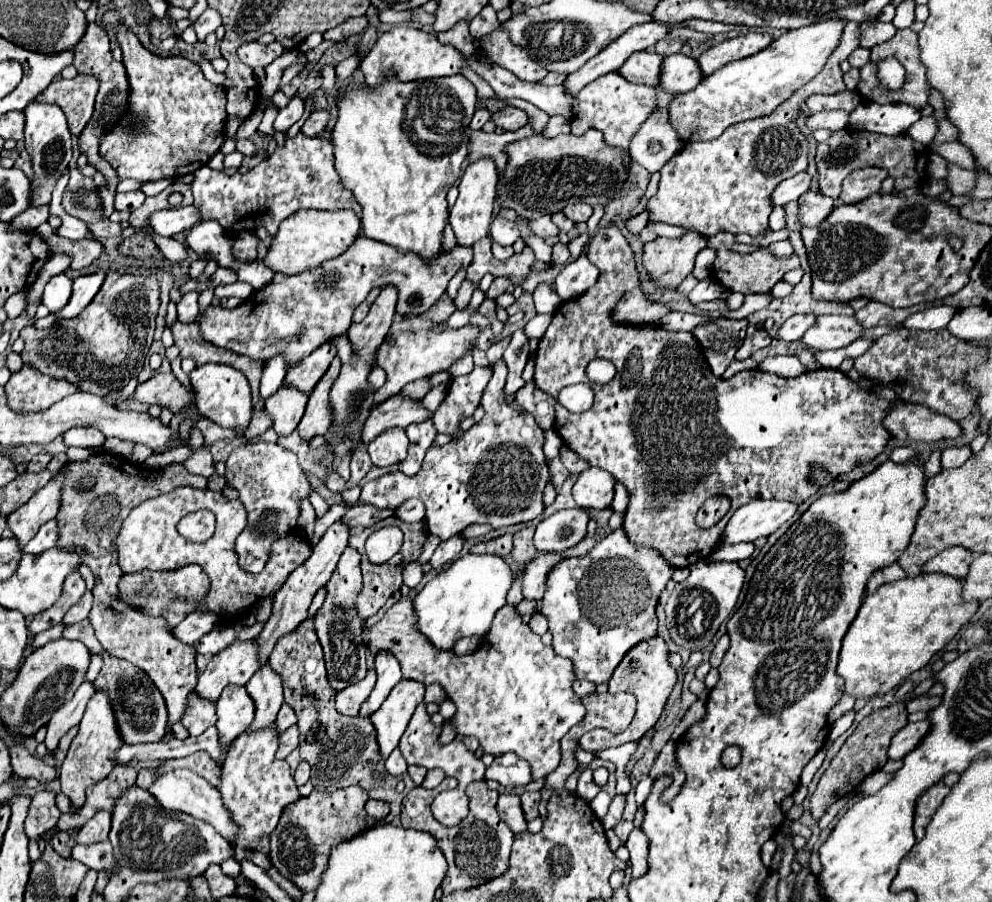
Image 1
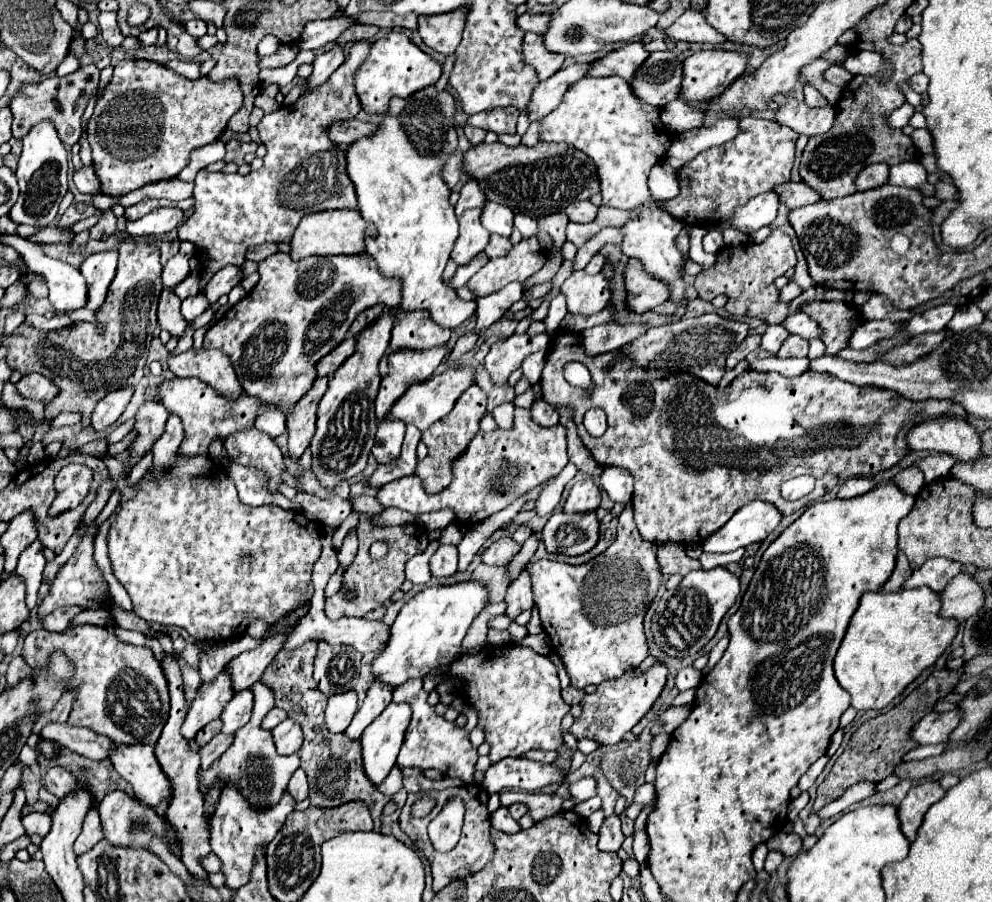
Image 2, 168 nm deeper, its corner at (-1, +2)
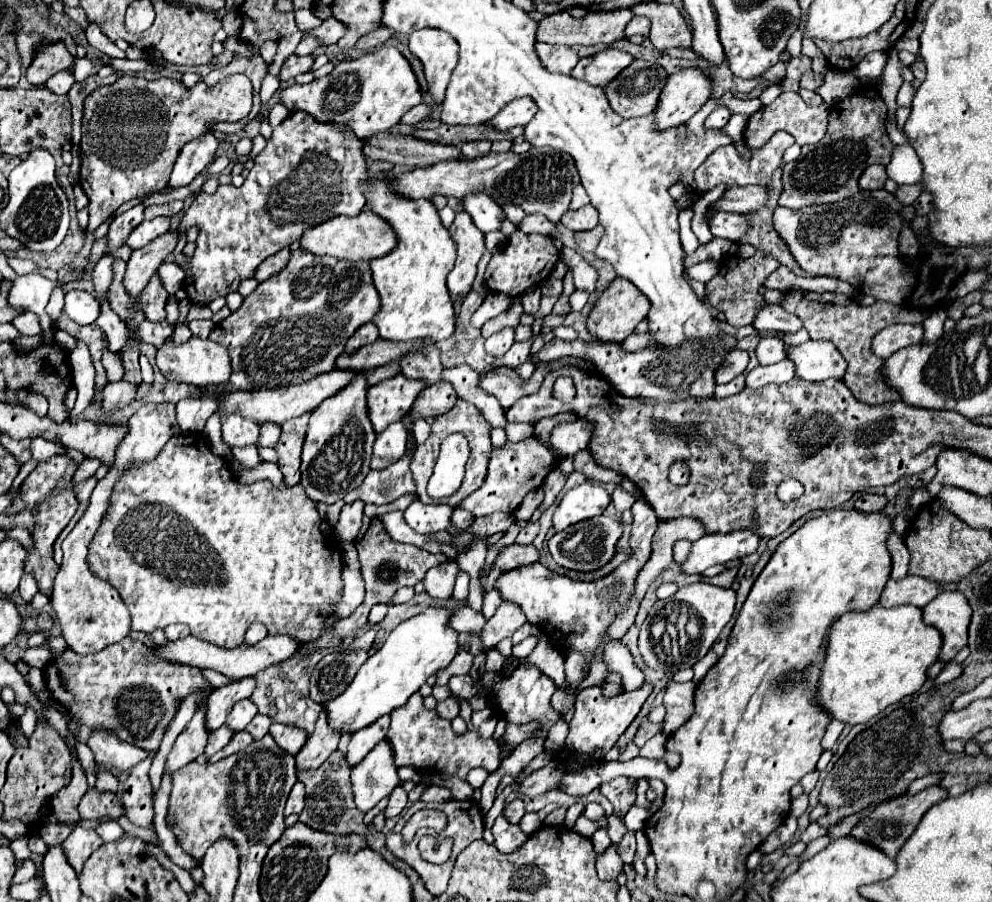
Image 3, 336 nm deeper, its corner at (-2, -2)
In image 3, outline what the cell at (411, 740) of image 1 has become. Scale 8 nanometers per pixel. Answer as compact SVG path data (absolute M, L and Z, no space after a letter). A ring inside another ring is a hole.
M416 692L412 700L404 708L398 708L390 716L390 728L386 740L394 752L396 766L414 766L422 772L438 772L466 778L466 774L482 766L490 774L500 766L500 748L494 738L480 738L476 732L466 732L464 736L456 736L448 720L440 718L436 710L428 710L422 704L422 696Z

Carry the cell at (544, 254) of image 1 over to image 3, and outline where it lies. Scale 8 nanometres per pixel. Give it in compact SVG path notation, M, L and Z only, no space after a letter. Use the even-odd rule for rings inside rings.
M504 204L502 206L502 210L504 210L504 214L506 214L506 218L516 226L516 224L520 224L520 220L524 218L524 210L520 208L520 206L516 206L516 204Z

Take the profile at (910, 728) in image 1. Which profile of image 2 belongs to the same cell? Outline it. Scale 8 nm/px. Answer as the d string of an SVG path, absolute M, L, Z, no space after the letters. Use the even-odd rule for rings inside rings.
M953 710L953 712L931 712L927 716L923 716L911 730L911 738L917 744L939 744L939 742L947 742L951 730L959 724L961 720L961 712Z

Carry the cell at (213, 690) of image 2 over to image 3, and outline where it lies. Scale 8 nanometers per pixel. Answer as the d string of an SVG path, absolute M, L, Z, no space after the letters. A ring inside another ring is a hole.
M206 706L194 714L194 718L186 724L186 728L176 738L172 752L166 758L166 770L170 774L194 762L204 752L206 740L208 740L208 730L204 728L204 712L206 712Z

